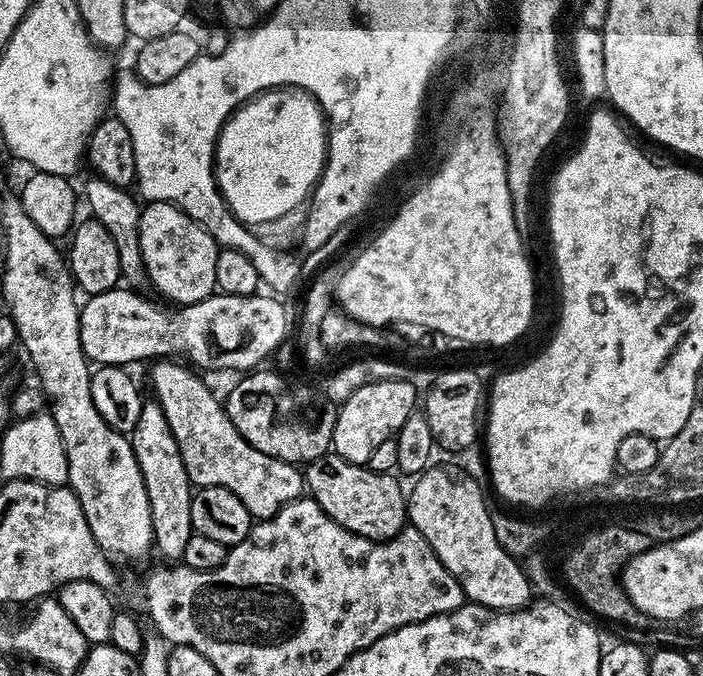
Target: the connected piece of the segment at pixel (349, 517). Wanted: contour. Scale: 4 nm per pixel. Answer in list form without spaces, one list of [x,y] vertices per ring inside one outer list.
[[[325,454],[309,462],[303,469],[303,474],[311,499],[316,500],[326,515],[338,522],[338,526],[371,540],[389,540],[405,528],[408,520],[406,492],[405,489],[400,489],[400,484],[392,472],[375,472],[365,465],[346,462],[335,454]]]

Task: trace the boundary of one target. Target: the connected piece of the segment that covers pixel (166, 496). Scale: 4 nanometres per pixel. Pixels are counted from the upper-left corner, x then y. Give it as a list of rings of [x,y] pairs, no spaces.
[[[154,398],[143,401],[137,425],[130,433],[130,439],[134,458],[138,462],[138,470],[142,474],[142,482],[146,486],[146,494],[150,502],[155,551],[157,553],[160,551],[168,559],[165,561],[183,561],[186,542],[190,542],[194,534],[190,522],[190,502],[194,485],[186,474],[186,466],[182,462],[178,442],[174,442],[174,434],[170,430],[170,422],[166,422],[166,414],[162,414],[162,406]]]

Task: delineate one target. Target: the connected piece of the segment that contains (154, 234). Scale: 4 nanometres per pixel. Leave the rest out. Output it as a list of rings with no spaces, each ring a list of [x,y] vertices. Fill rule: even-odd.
[[[154,200],[141,207],[140,249],[144,269],[148,271],[148,284],[156,287],[166,299],[173,300],[173,305],[193,304],[217,291],[214,278],[216,239],[177,204]]]

